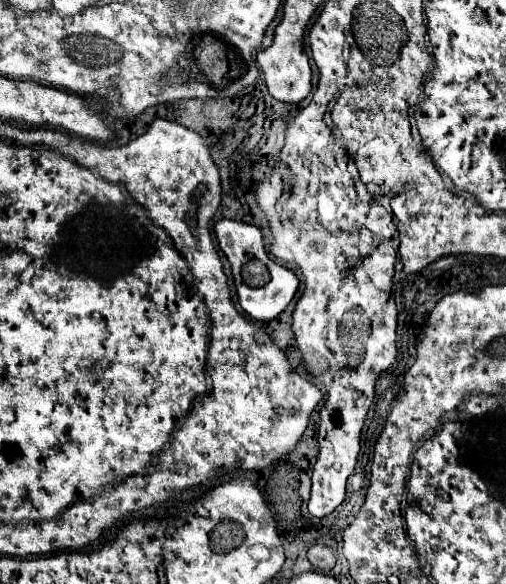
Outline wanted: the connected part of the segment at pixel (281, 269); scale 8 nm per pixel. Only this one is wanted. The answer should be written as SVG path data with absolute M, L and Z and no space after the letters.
M221 219L215 225L215 233L217 233L221 251L227 255L227 259L231 263L235 289L237 289L237 297L239 297L243 311L255 321L275 319L281 311L287 309L287 305L293 301L293 297L297 293L299 279L295 277L295 273L291 269L287 269L285 265L277 263L267 253L265 243L263 243L263 231L257 225Z

